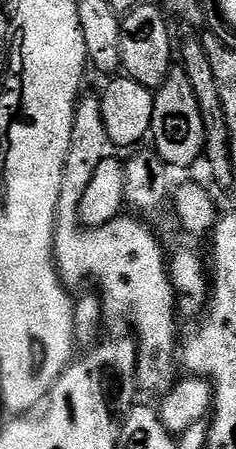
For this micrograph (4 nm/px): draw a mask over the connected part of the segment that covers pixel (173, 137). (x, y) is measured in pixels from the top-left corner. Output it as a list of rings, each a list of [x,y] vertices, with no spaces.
[[[183,69],[169,71],[166,81],[155,92],[155,97],[151,146],[156,156],[169,168],[188,167],[204,154],[204,122],[194,97],[194,89],[190,89],[190,77],[186,77]]]

